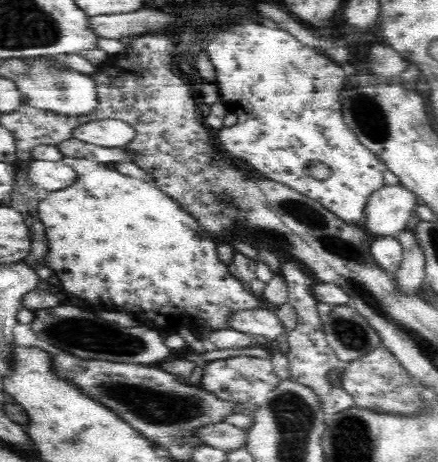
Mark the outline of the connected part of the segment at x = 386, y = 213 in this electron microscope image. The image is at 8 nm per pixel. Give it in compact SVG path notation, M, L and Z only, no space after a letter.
M400 183L385 185L369 197L365 230L379 236L393 236L404 230L421 204L417 194Z

